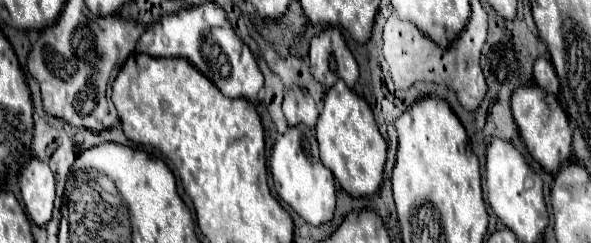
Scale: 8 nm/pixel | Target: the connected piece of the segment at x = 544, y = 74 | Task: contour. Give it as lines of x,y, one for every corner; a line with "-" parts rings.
548,57
536,59
536,63
534,63
534,83
540,85
542,89
554,93
554,95
560,91
558,75
556,75
554,65
552,65
552,61

